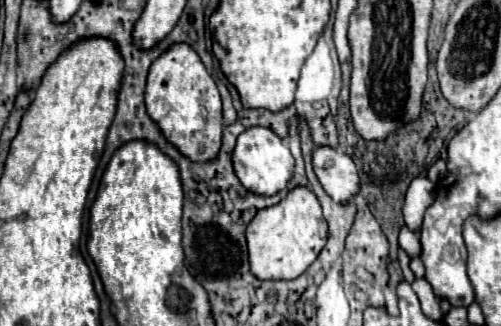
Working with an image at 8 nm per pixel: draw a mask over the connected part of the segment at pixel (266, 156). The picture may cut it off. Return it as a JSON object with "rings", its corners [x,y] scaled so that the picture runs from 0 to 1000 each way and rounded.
{"rings":[[[507,387],[487,399],[475,417],[471,454],[467,454],[467,528],[483,571],[507,595],[523,601],[543,601],[571,577],[575,552],[583,546],[583,515],[587,515],[587,485],[579,479],[579,460],[567,448],[563,423],[555,423],[539,393]]]}

